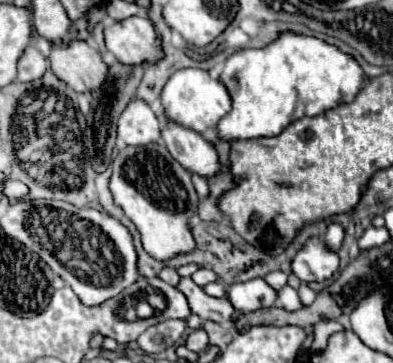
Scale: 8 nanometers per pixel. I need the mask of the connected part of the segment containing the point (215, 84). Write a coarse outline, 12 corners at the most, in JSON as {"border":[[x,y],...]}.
{"border":[[201,68],[163,88],[165,118],[205,134],[231,110],[225,84]]}

